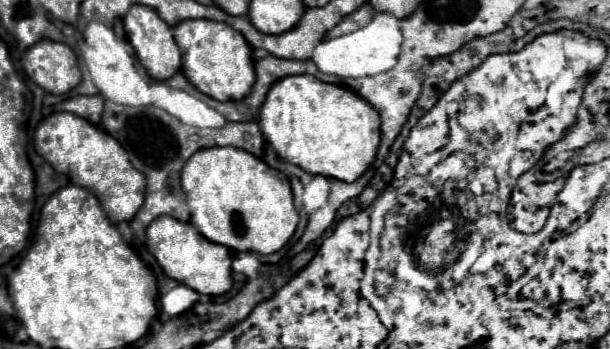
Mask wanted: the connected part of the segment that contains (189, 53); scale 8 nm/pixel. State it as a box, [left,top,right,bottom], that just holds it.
[173,20,255,102]

